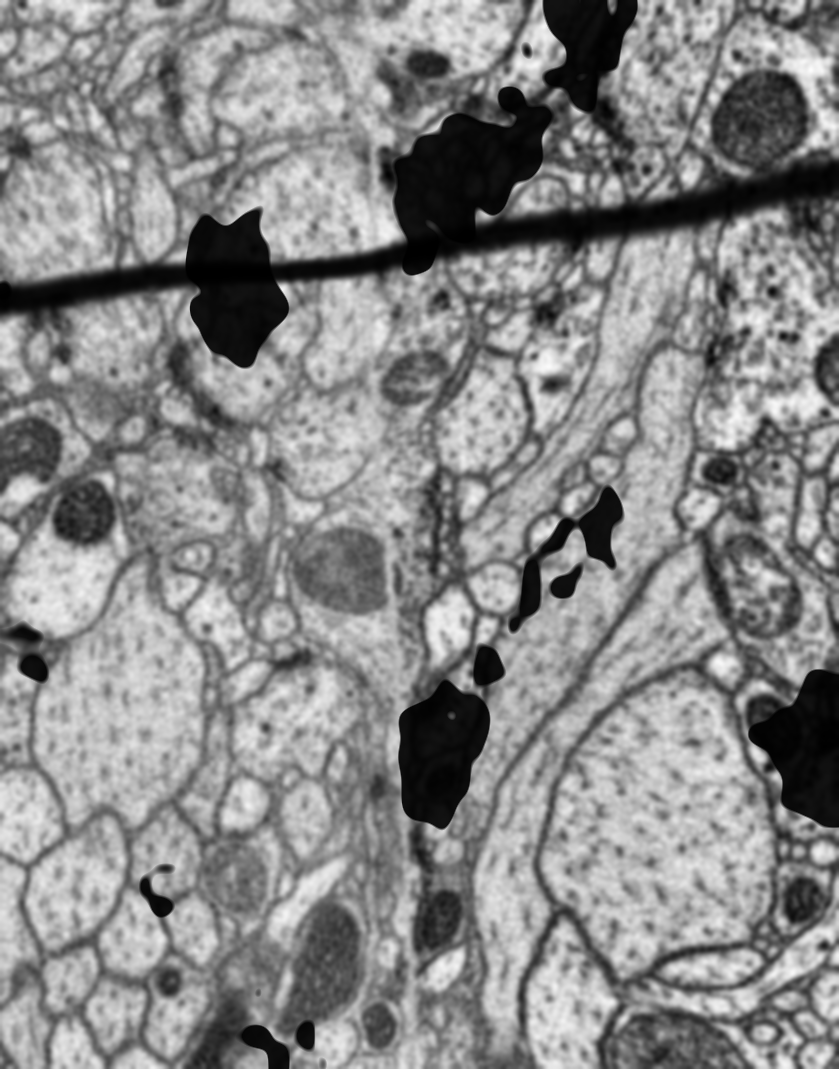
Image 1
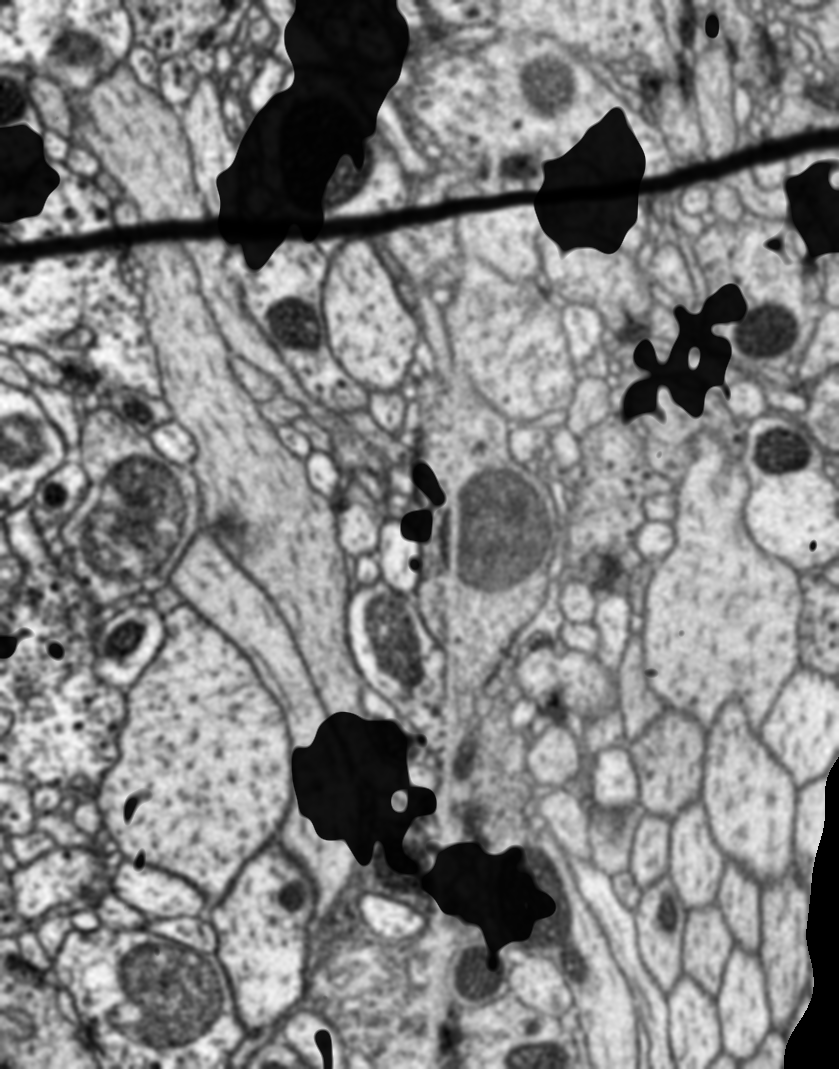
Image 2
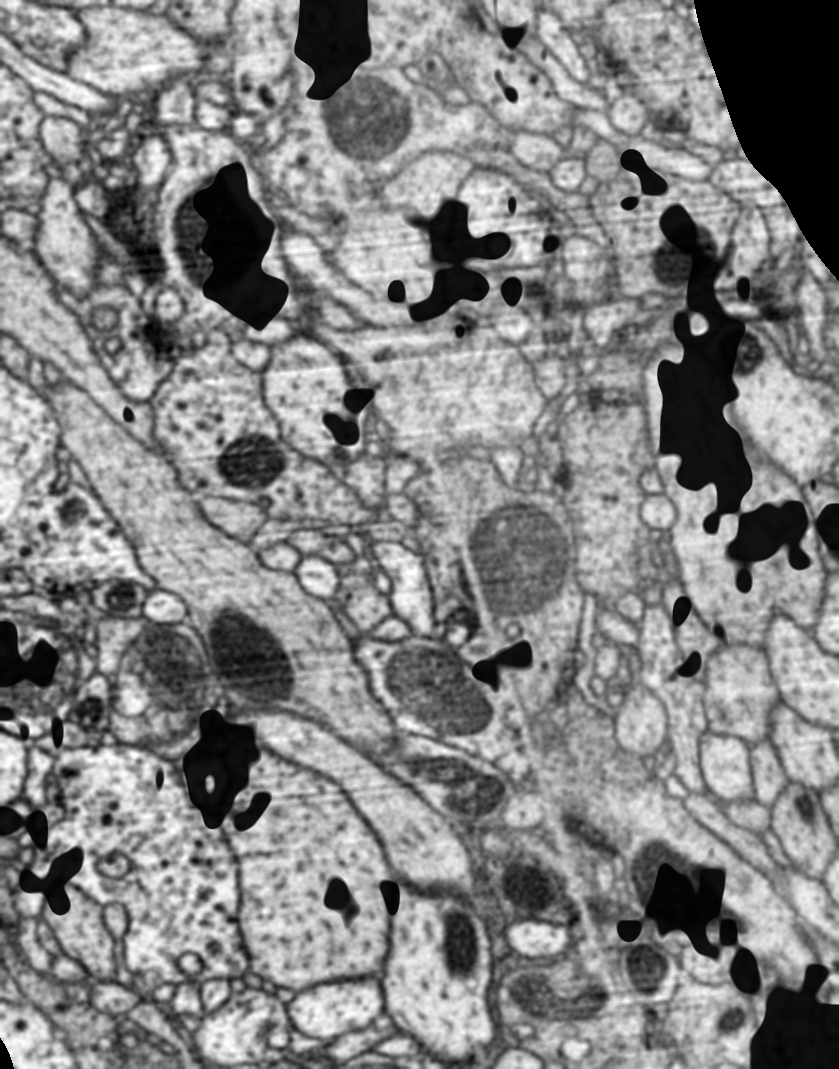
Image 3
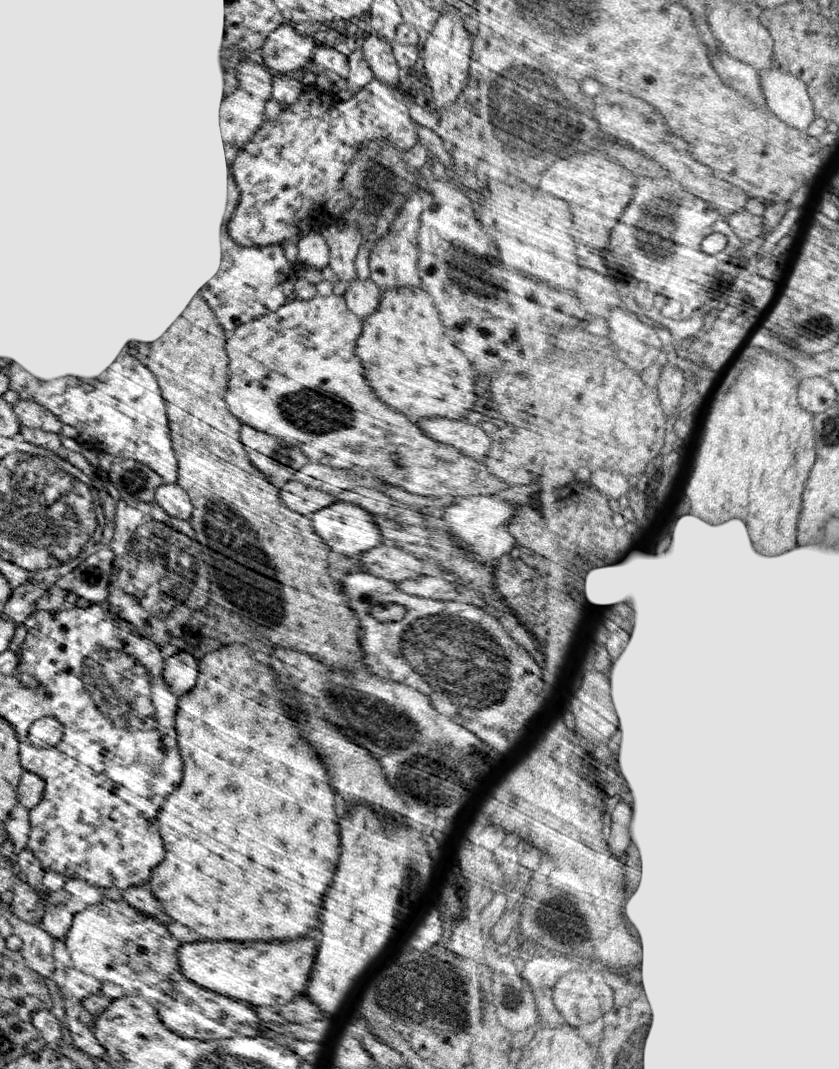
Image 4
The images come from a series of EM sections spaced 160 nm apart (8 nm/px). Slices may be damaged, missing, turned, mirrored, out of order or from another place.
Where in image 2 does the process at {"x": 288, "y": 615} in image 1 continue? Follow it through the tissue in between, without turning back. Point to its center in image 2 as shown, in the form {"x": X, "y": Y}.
{"x": 579, "y": 606}

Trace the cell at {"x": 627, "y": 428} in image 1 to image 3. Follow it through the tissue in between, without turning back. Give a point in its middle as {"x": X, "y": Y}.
{"x": 239, "y": 520}

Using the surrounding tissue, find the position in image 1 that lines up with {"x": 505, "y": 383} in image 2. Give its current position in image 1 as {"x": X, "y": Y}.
{"x": 328, "y": 459}

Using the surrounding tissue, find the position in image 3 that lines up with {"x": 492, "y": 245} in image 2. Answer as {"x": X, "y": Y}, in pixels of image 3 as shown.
{"x": 403, "y": 314}

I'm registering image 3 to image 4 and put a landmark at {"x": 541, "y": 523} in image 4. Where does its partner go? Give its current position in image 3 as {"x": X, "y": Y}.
{"x": 445, "y": 519}

